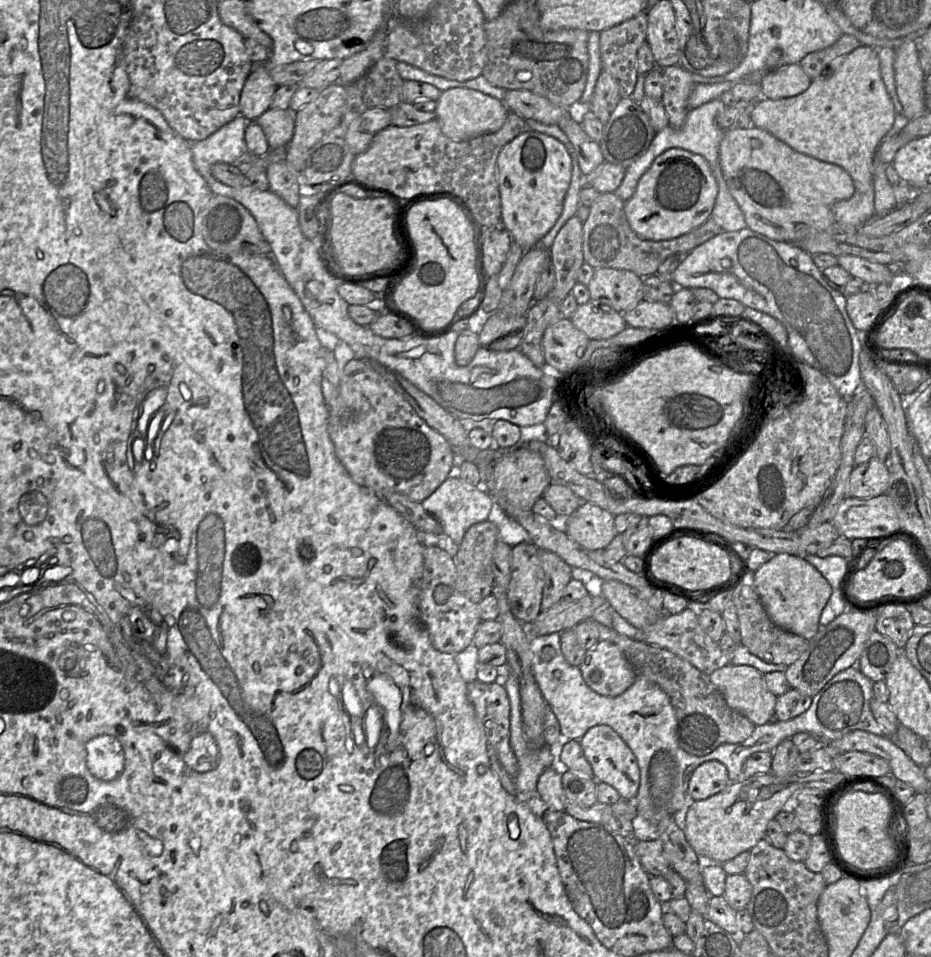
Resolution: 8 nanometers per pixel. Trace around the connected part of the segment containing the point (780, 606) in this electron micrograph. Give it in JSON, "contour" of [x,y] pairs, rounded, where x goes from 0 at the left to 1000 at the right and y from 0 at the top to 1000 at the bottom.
{"contour":[[[832,579],[811,598],[811,612],[826,646],[836,655],[871,669],[880,657],[880,648],[894,615],[885,602],[863,581]]]}

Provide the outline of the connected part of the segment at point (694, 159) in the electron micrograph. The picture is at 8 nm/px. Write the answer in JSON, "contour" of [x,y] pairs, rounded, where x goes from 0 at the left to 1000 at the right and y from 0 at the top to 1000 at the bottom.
{"contour":[[[720,155],[709,161],[690,183],[680,205],[670,213],[670,222],[678,239],[687,249],[719,251],[758,232],[770,204],[769,186],[756,164],[733,155]]]}

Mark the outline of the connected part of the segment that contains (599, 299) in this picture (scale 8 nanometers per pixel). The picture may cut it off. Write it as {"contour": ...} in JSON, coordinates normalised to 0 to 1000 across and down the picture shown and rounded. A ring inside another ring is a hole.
{"contour":[[[639,281],[632,303],[636,316],[657,321],[663,326],[680,323],[692,312],[691,290],[668,281]]]}

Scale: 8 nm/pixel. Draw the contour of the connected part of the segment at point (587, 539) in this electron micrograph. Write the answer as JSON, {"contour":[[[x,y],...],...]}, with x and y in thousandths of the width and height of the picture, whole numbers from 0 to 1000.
{"contour":[[[626,524],[603,546],[611,562],[631,576],[649,575],[664,559],[661,539],[634,525]]]}

